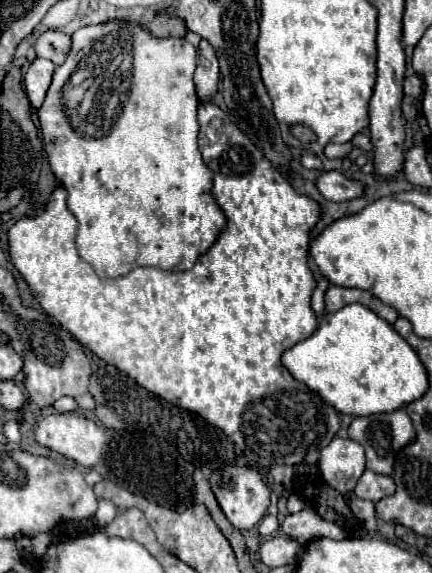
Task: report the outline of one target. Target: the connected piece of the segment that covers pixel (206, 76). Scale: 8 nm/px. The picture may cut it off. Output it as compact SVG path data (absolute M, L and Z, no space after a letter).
M202 40L198 46L198 66L194 74L194 84L202 102L214 102L220 84L220 70L216 52L208 40Z

